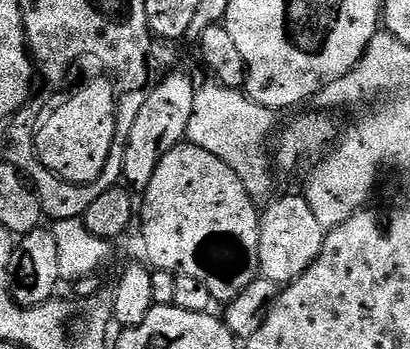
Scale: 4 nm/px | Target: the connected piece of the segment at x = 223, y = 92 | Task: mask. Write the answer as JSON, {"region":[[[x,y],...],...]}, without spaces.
{"region":[[[210,81],[205,87],[197,86],[194,113],[190,113],[190,125],[186,139],[187,142],[198,145],[198,149],[206,149],[214,153],[214,157],[226,161],[226,165],[230,165],[230,169],[238,173],[242,185],[246,185],[246,193],[250,193],[253,199],[260,201],[263,200],[263,195],[273,194],[271,193],[273,168],[270,166],[269,148],[268,151],[264,148],[264,142],[267,141],[268,134],[271,133],[272,126],[276,123],[276,115],[277,112],[273,108],[258,105],[243,90],[224,87],[217,81]]]}

